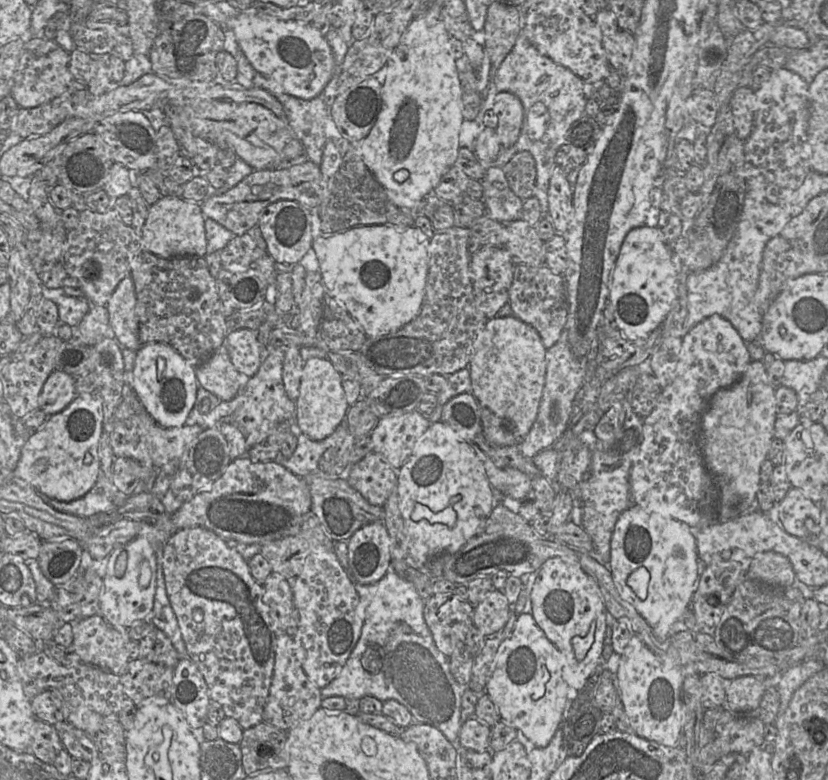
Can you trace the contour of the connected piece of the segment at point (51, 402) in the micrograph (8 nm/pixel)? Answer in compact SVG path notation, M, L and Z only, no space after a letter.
M58 369L51 372L39 395L39 409L48 416L65 409L77 395L75 378Z

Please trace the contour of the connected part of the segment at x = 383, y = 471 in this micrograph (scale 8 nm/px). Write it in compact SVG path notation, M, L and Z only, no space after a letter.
M371 452L352 464L347 482L370 504L383 507L397 486L397 471L384 457Z

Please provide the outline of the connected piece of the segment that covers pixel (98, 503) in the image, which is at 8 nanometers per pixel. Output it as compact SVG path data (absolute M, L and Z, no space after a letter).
M100 469L99 476L94 486L84 496L69 502L51 499L36 490L38 496L53 509L80 517L91 517L97 514L112 513L117 506L112 501L114 488Z

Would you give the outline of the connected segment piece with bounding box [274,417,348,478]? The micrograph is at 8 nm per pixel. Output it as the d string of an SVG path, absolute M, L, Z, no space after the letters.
M344 419L336 430L323 440L315 441L305 434L297 433L297 446L290 457L280 454L274 459L293 474L305 478L307 475L319 470L319 460L325 450L333 446L337 439L343 437L348 430L347 420Z

